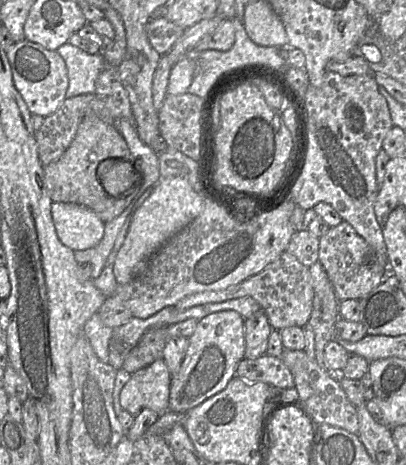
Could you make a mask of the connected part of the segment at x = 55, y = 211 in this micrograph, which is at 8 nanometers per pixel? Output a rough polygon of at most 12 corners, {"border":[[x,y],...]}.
{"border":[[52,202],[59,240],[92,248],[104,222],[86,206]]}

